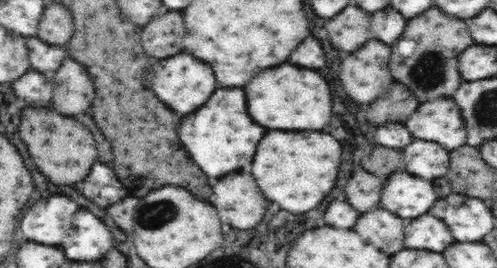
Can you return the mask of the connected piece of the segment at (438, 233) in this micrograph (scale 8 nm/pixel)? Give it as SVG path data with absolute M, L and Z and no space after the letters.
M431 214L415 218L405 226L405 248L443 252L451 242L453 238L447 226Z

